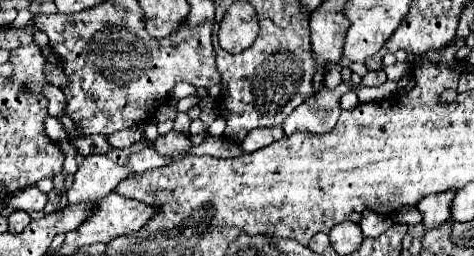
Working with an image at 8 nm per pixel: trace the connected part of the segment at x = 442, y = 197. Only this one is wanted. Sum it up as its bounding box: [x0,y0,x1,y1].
[417,191,455,231]

